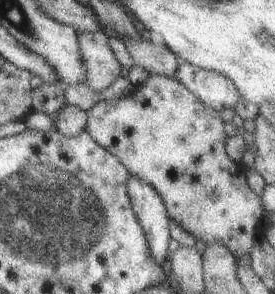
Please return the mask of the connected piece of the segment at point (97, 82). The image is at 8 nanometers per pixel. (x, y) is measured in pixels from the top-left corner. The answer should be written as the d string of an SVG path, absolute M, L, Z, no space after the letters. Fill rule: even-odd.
M109 32L77 33L83 63L87 70L84 84L100 91L108 88L120 75L121 65L108 45Z

